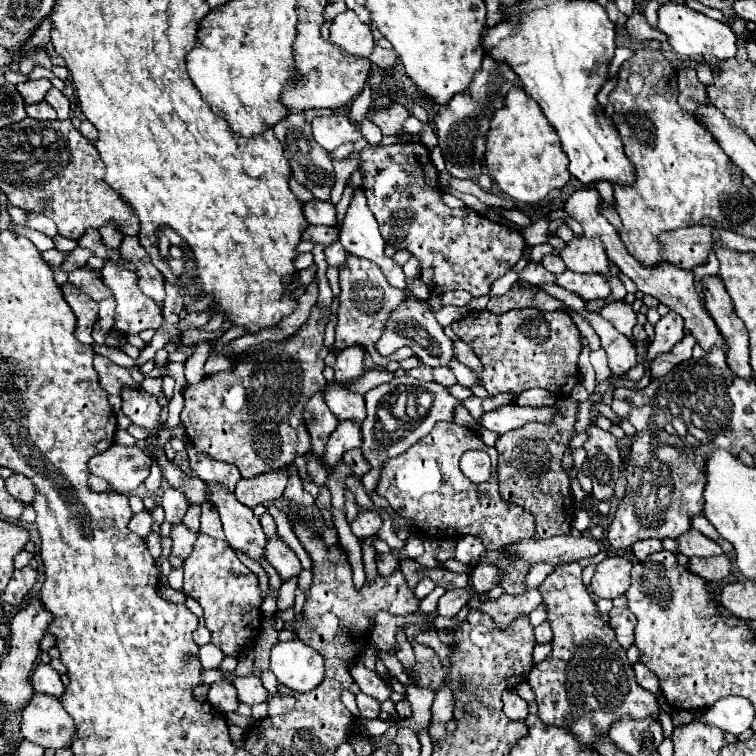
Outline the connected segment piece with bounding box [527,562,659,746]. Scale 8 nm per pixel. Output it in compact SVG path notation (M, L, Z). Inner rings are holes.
M565 564L555 568L539 586L543 604L549 610L547 620L553 630L553 650L545 660L533 666L527 682L537 696L537 716L545 724L571 730L583 744L591 746L597 736L607 734L611 724L623 716L633 716L635 720L645 716L657 718L659 704L651 692L635 682L625 648L617 644L613 628L601 620L581 580L581 572L579 564Z

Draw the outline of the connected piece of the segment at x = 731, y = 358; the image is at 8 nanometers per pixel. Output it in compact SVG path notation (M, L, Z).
M715 274L703 276L701 286L705 294L705 306L711 312L711 318L715 320L719 332L723 332L723 338L727 340L729 368L741 378L753 376L753 370L749 366L749 336L745 324L733 310L733 302L725 290L725 284Z

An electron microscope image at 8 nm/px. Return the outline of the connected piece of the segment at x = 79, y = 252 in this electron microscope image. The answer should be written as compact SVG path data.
M75 248L75 250L65 258L65 262L63 262L61 268L63 268L65 272L71 272L71 270L75 270L75 268L83 268L91 256L93 256L91 250L87 250L87 248Z

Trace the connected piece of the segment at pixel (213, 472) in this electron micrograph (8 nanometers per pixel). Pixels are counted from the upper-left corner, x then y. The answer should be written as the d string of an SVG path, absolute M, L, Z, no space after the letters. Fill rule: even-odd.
M191 444L187 446L187 454L189 454L191 470L197 478L201 478L203 482L221 482L231 492L235 490L237 482L241 480L241 474L233 464L219 462L215 458L211 458L209 454L205 454L205 452L197 452Z

